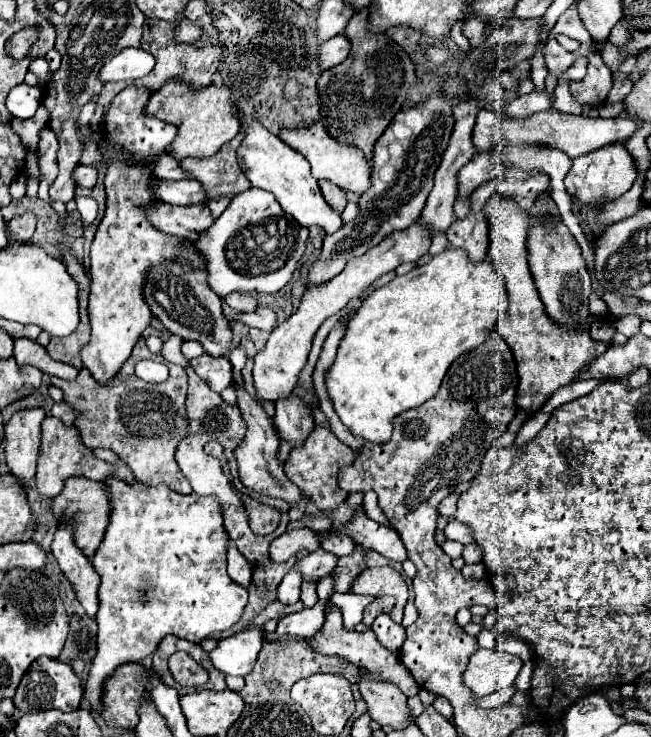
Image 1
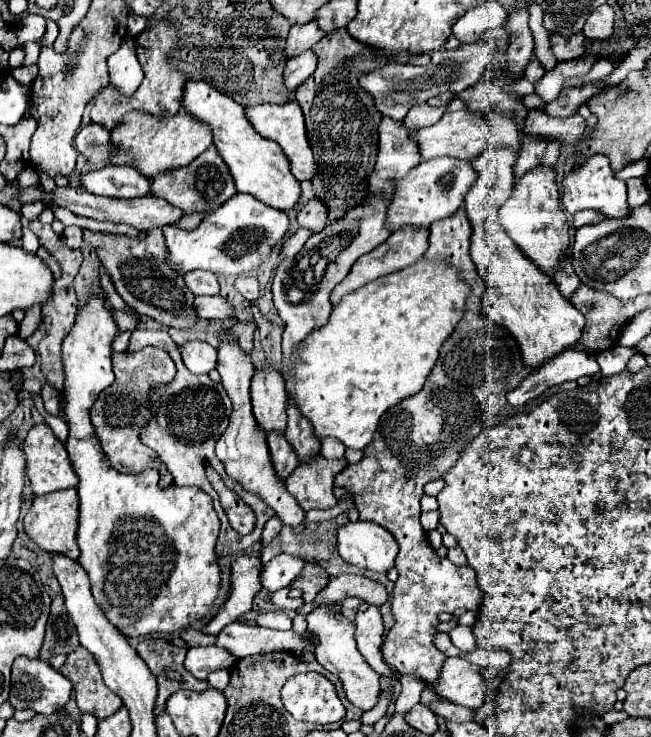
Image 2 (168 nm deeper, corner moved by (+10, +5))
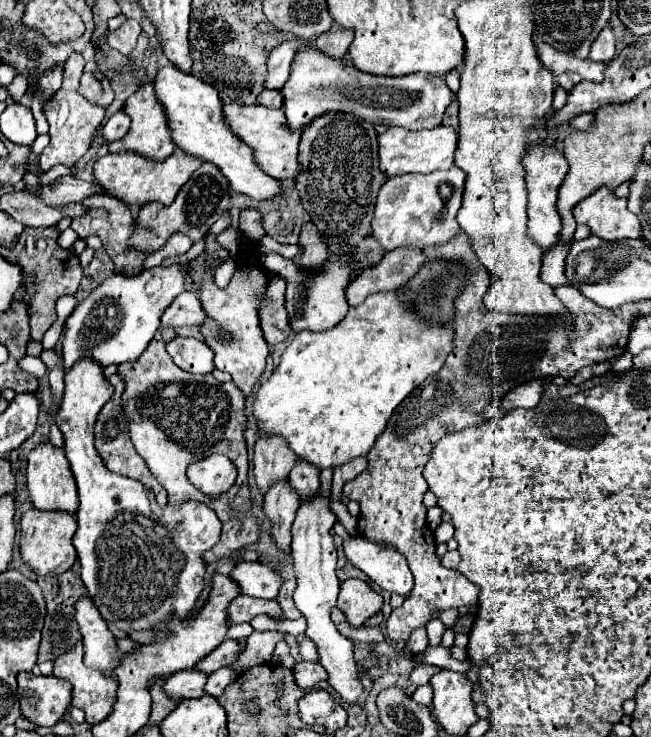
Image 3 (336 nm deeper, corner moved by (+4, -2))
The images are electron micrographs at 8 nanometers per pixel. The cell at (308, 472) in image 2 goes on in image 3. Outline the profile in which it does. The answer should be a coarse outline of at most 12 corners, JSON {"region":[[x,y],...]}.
{"region":[[323,496],[299,506],[293,602],[343,700],[363,688],[353,642],[331,622],[337,522]]}

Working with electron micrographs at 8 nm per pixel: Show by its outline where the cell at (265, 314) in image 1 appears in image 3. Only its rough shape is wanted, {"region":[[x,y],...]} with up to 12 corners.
{"region":[[181,292],[163,312],[163,326],[199,326],[195,292]]}

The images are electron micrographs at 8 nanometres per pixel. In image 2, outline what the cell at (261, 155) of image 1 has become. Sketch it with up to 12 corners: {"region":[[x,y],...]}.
{"region":[[189,81],[183,107],[211,125],[239,193],[281,211],[301,183],[239,103]]}

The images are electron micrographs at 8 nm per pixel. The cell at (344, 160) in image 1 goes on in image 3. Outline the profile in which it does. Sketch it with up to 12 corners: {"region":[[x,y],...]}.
{"region":[[223,104],[231,132],[273,178],[299,174],[283,110]]}

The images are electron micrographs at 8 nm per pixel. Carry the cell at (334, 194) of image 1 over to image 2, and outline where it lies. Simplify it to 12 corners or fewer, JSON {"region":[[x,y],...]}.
{"region":[[317,197],[297,215],[313,233],[325,229],[329,209]]}

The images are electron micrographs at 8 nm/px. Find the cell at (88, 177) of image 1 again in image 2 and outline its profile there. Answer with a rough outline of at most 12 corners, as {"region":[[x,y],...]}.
{"region":[[89,123],[76,150],[95,165],[109,165],[117,147],[105,127]]}

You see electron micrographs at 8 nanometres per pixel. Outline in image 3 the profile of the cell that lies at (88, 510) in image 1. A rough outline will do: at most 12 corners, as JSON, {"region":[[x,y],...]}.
{"region":[[27,510],[19,552],[39,576],[71,568],[77,520]]}

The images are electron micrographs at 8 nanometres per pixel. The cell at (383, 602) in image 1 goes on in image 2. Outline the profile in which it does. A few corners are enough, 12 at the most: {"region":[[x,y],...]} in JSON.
{"region":[[359,597],[345,599],[341,613],[347,621],[355,621]]}

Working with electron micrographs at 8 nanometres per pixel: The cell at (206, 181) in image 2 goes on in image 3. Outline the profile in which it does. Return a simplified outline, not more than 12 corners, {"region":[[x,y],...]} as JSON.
{"region":[[203,162],[171,206],[141,206],[129,248],[177,232],[199,242],[229,208],[229,182]]}

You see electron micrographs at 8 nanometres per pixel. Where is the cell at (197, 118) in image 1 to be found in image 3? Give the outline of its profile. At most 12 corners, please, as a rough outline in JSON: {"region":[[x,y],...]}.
{"region":[[105,154],[93,176],[127,206],[169,206],[203,160]]}

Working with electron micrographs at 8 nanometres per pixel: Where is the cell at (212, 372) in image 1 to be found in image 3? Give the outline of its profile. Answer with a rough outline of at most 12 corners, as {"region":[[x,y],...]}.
{"region":[[175,336],[167,352],[181,370],[209,374],[213,352],[201,340]]}

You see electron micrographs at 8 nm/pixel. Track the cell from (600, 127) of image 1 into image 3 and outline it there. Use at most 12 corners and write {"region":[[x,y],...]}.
{"region":[[387,128],[379,168],[391,178],[451,168],[457,130]]}

